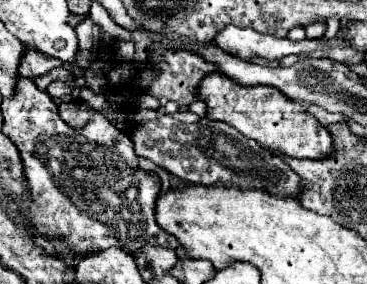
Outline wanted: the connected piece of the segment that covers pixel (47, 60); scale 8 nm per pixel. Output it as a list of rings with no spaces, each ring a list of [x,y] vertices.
[[[25,49],[25,57],[21,57],[21,69],[17,71],[21,77],[35,79],[39,75],[45,75],[51,69],[53,69],[53,57],[45,57],[35,49]]]

